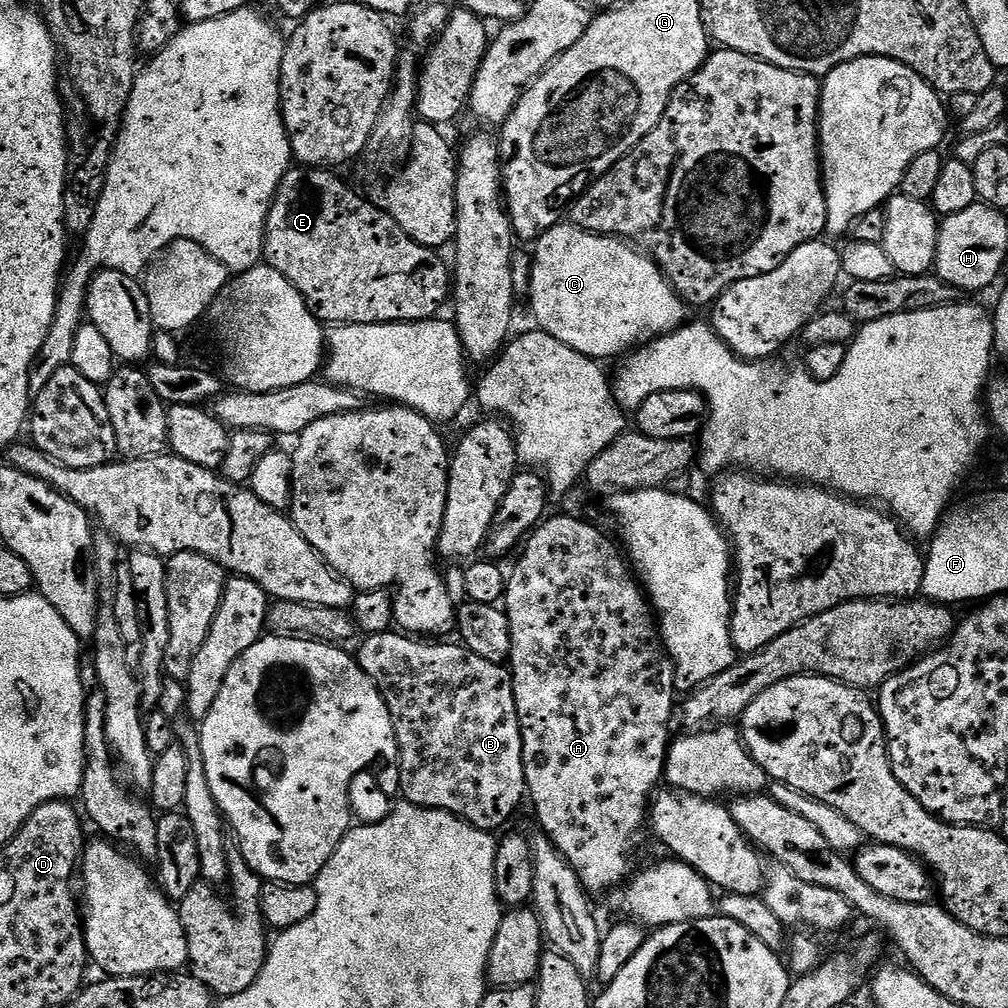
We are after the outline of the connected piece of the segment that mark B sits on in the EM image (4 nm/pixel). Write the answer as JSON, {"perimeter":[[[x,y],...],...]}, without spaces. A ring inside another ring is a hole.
{"perimeter":[[[400,630],[387,632],[373,632],[363,637],[358,653],[360,669],[366,675],[379,684],[385,693],[392,692],[391,699],[396,699],[395,707],[398,709],[392,713],[392,721],[396,727],[396,741],[400,747],[400,792],[403,799],[410,804],[416,804],[419,808],[437,808],[443,812],[451,812],[453,816],[460,817],[480,828],[483,832],[495,833],[516,812],[520,803],[525,803],[528,783],[526,782],[526,770],[522,758],[522,730],[518,722],[518,706],[514,698],[514,686],[512,685],[512,673],[504,664],[486,662],[486,658],[478,658],[465,648],[463,643],[444,644],[448,642],[425,642],[420,638],[413,638]]]}

